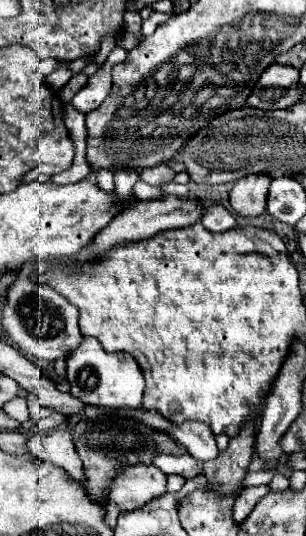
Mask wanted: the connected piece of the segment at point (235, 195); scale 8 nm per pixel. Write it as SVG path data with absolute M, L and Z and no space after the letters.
M252 174L240 178L230 190L230 198L228 198L232 212L242 218L262 216L266 210L268 186L270 186L270 178L264 174Z

